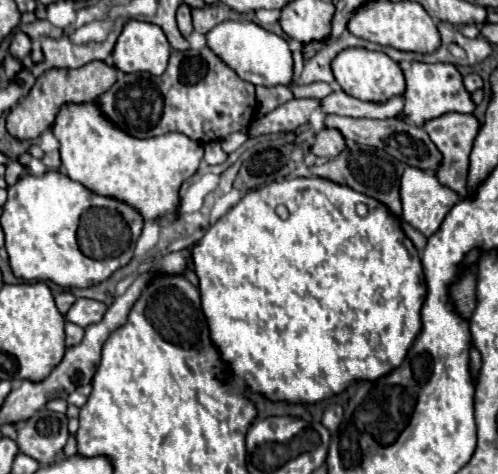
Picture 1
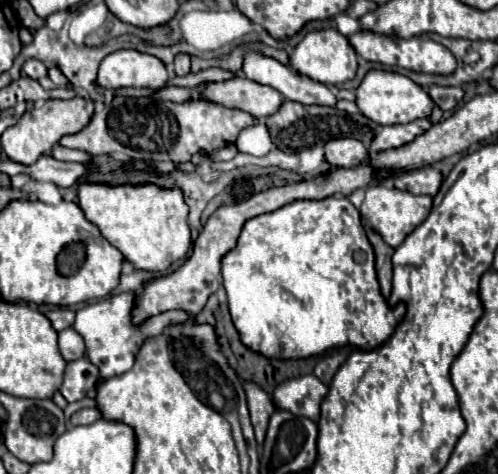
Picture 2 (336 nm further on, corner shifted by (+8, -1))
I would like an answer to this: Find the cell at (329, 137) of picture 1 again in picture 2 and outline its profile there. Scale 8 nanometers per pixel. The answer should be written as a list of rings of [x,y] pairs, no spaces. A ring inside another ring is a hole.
[[[350,137],[328,141],[324,145],[324,155],[332,167],[360,165],[360,161],[364,161],[364,157],[368,157],[366,147],[360,141],[350,139]]]

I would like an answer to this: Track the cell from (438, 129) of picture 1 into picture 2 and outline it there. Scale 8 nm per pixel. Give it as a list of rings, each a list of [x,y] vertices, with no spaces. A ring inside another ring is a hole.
[[[436,167],[418,169],[416,173],[406,173],[394,177],[394,187],[400,191],[408,191],[414,195],[430,195],[434,197],[442,185],[442,175]]]

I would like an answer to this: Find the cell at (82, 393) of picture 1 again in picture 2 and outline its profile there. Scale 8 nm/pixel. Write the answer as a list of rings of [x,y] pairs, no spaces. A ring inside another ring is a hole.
[[[88,357],[76,359],[76,361],[66,365],[64,383],[60,387],[60,393],[64,395],[64,399],[68,403],[80,401],[88,395],[88,391],[96,385],[98,379],[100,379],[100,371],[96,365],[92,365],[88,361]]]

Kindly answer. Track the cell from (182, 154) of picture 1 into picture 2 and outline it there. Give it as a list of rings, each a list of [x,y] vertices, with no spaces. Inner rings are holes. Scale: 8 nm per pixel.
[[[82,183],[78,187],[78,205],[86,219],[98,225],[100,233],[138,269],[162,271],[182,259],[190,249],[192,241],[186,225],[188,205],[180,187],[166,189],[154,183]]]

